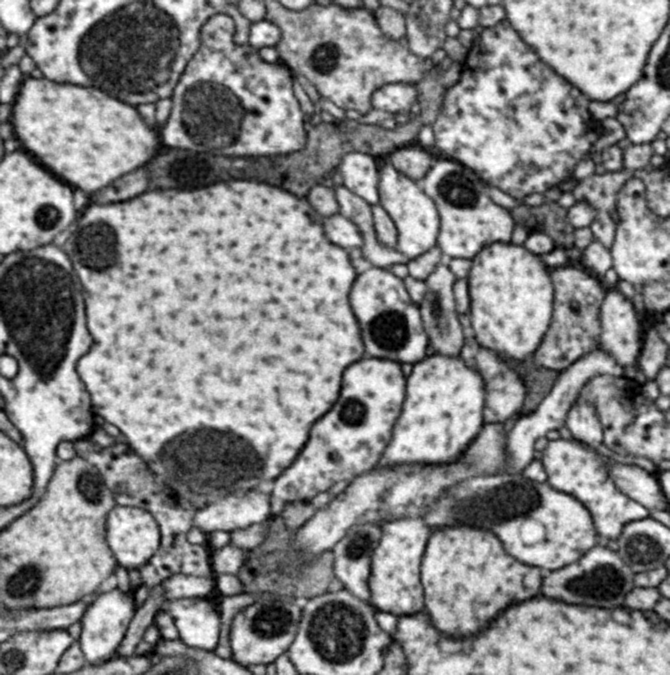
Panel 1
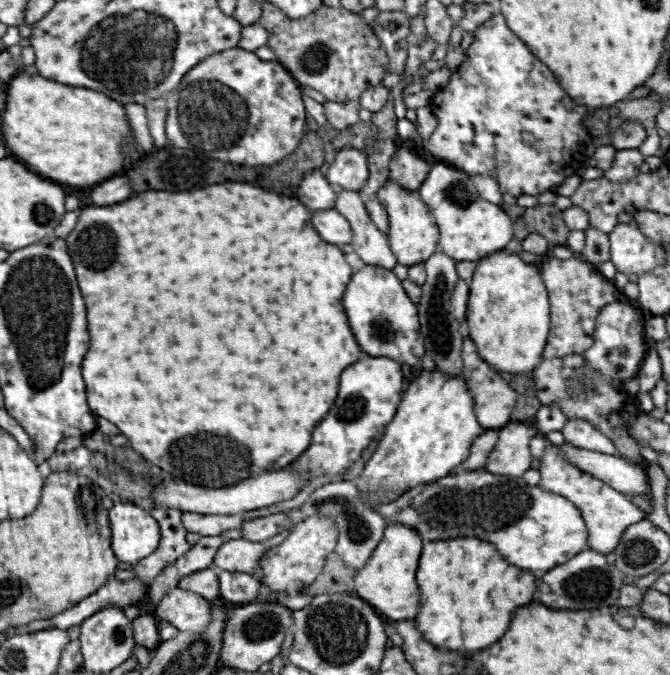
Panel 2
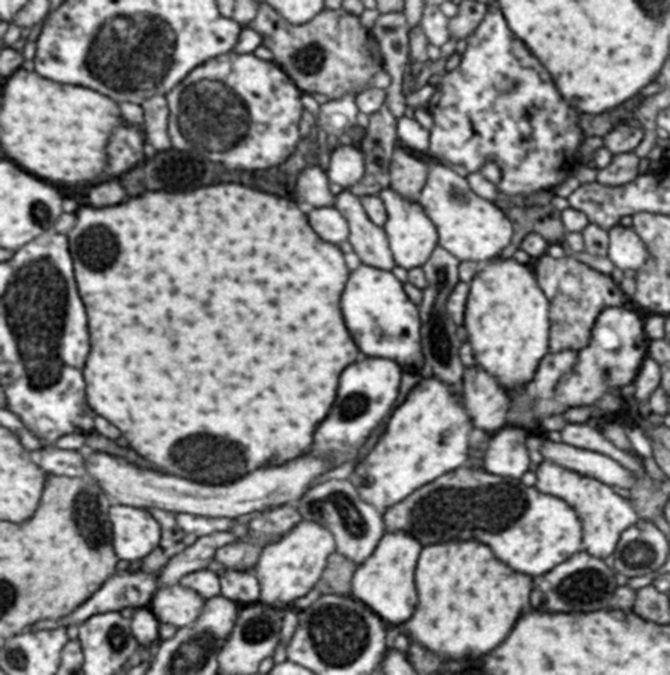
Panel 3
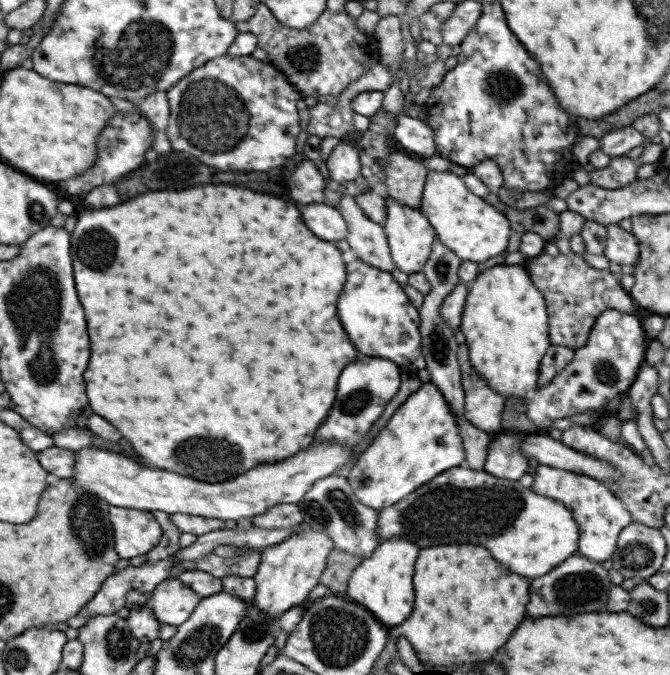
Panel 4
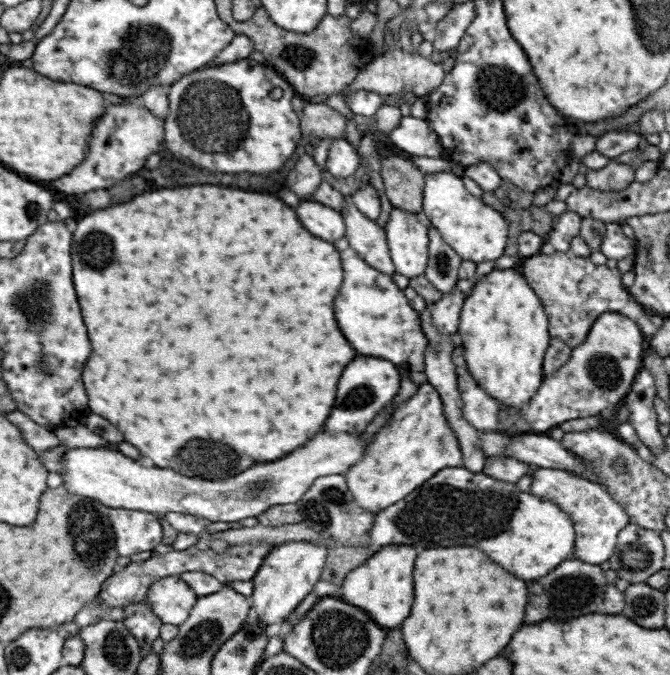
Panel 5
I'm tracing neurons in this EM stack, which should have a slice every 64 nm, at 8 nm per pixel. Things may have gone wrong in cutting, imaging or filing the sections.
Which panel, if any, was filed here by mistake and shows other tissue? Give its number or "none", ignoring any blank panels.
none

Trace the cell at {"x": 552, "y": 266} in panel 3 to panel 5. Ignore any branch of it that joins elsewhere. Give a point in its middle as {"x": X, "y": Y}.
{"x": 574, "y": 292}

